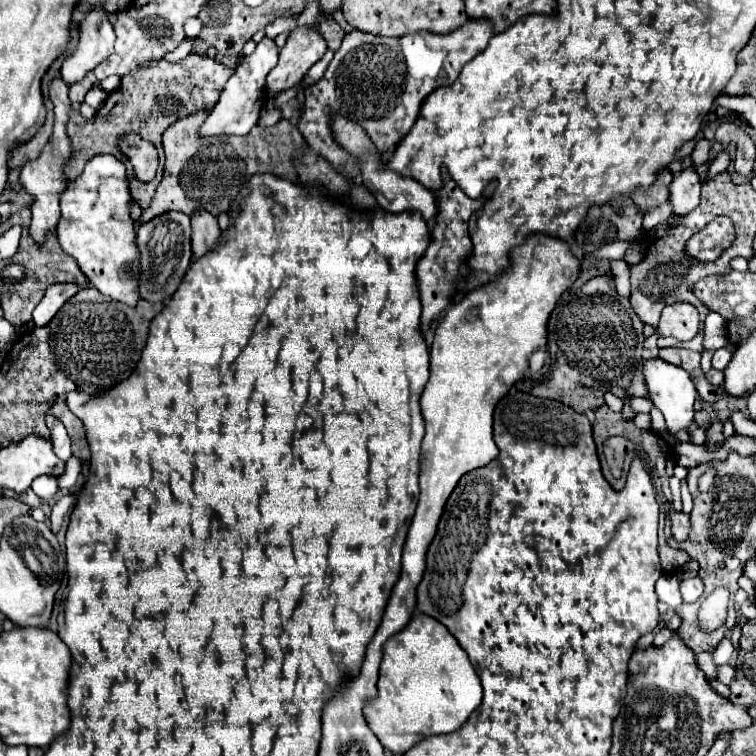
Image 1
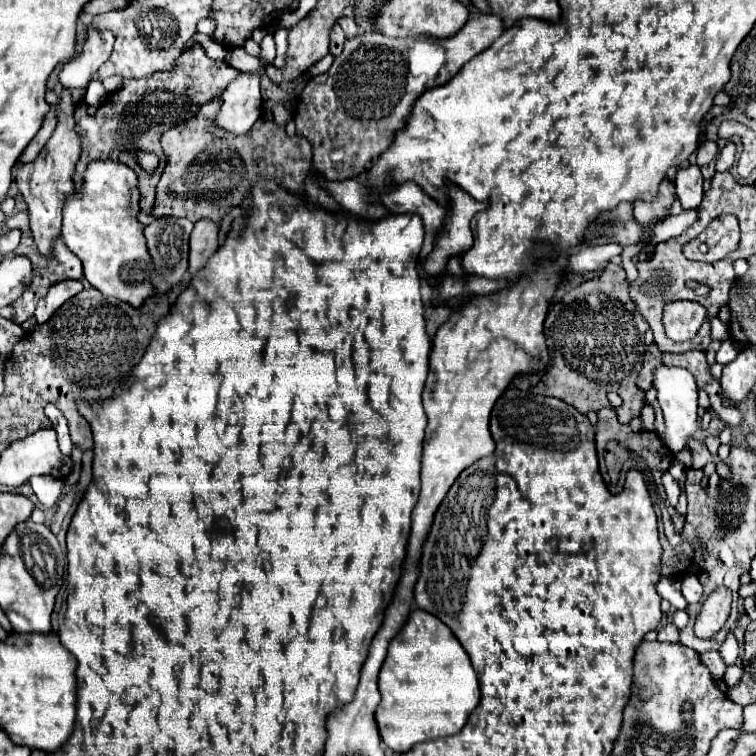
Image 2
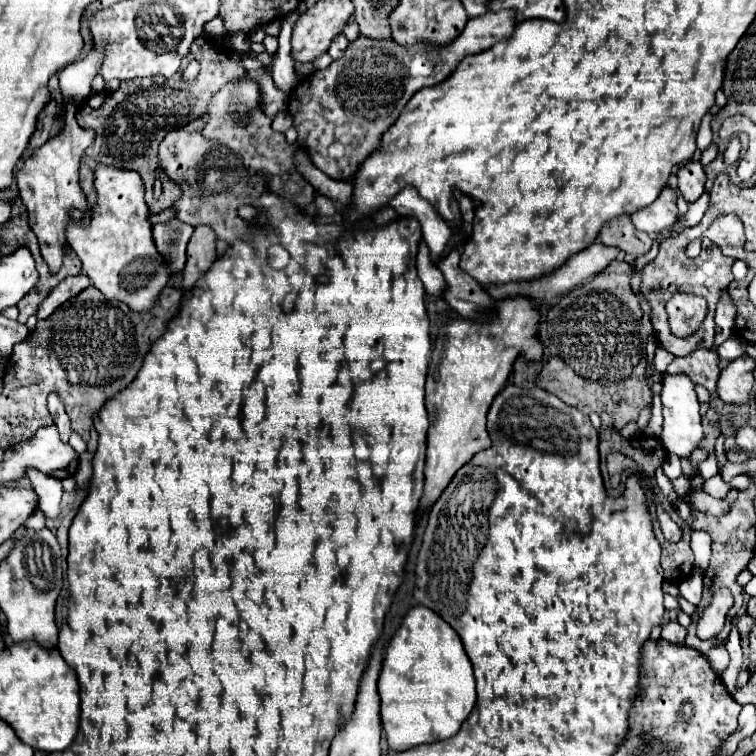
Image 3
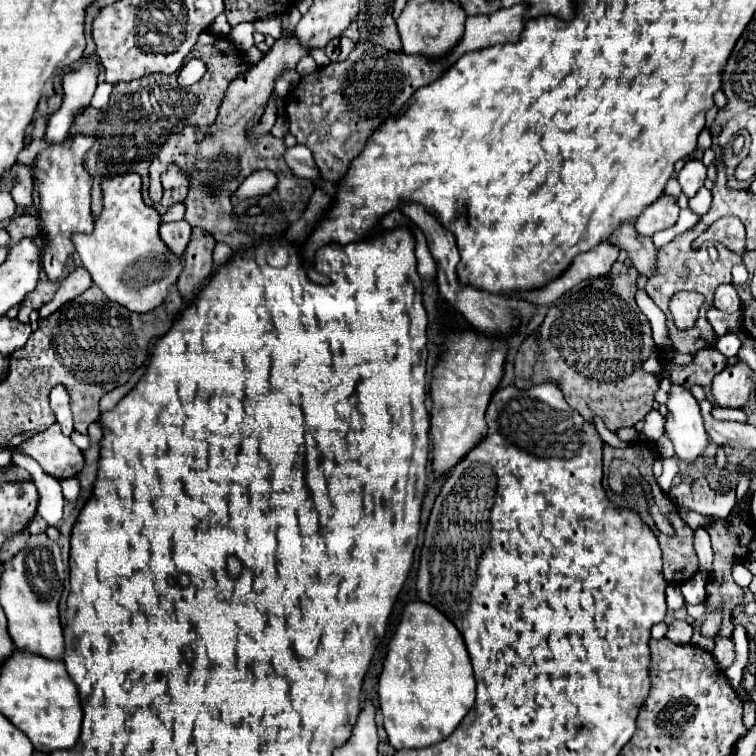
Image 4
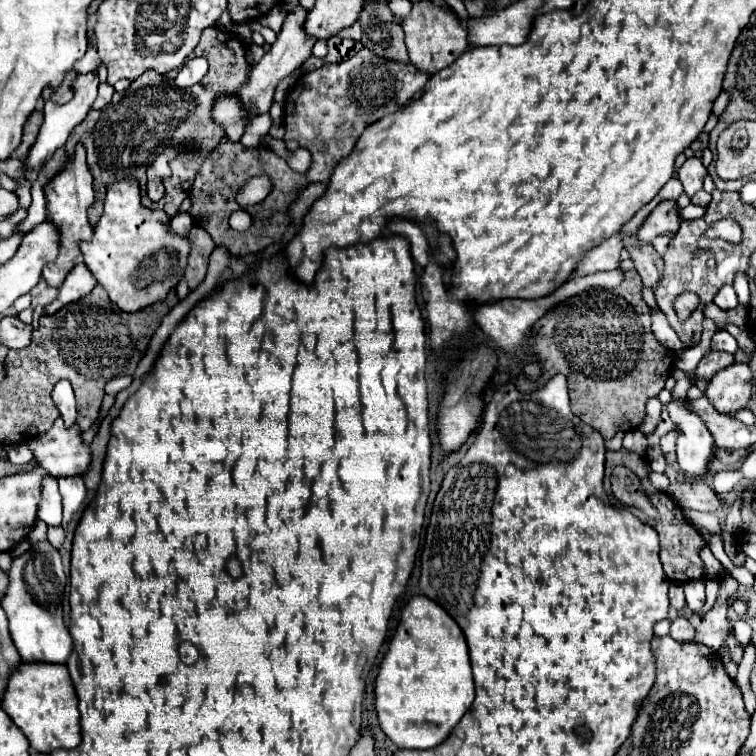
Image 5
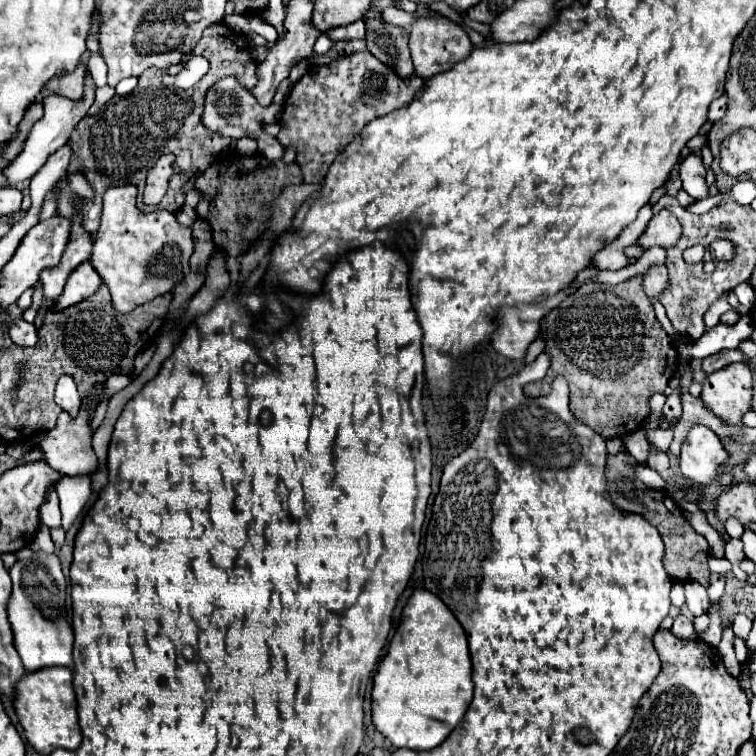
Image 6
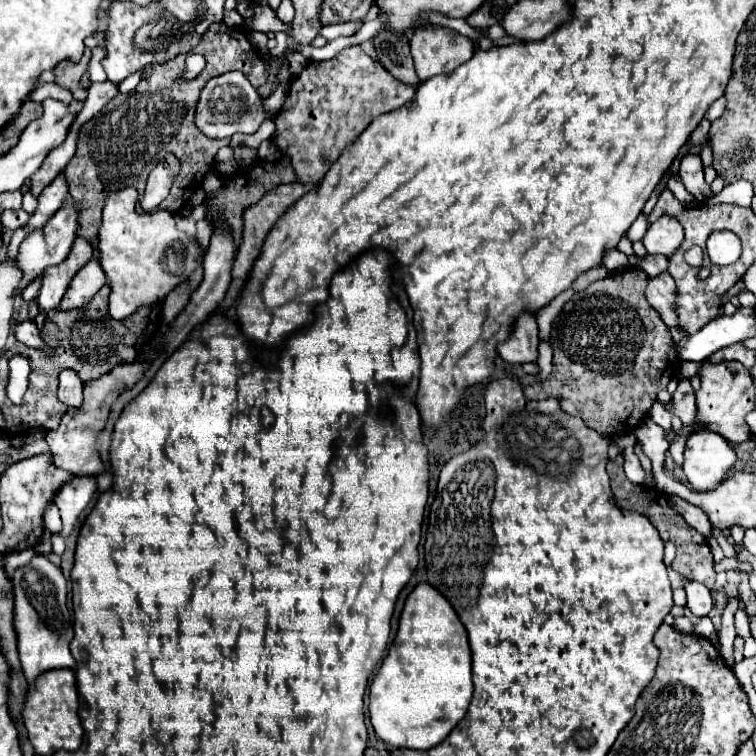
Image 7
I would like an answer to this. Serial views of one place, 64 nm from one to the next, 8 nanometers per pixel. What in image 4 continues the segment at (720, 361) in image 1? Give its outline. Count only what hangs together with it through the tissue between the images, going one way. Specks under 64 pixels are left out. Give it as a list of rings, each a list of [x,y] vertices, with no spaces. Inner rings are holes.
[[[728,332],[728,334],[724,334],[724,336],[718,336],[718,338],[716,338],[714,348],[718,348],[724,356],[732,358],[732,356],[736,356],[736,354],[738,354],[738,350],[740,350],[740,340],[738,340],[732,332]]]

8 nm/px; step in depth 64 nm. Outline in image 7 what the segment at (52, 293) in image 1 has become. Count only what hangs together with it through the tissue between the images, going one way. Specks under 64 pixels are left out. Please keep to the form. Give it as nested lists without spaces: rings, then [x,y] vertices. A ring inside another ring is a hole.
[[[92,258],[70,282],[68,294],[64,296],[64,302],[60,304],[60,310],[72,310],[72,308],[86,308],[88,302],[96,296],[96,292],[106,284],[106,274],[96,258]]]

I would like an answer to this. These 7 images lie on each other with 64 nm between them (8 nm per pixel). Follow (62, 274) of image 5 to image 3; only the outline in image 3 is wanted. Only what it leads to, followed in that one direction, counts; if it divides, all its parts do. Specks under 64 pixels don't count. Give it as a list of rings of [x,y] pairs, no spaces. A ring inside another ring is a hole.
[[[68,104],[66,112],[64,112],[64,116],[66,116],[64,130],[60,134],[56,134],[54,138],[50,138],[44,146],[40,146],[32,158],[24,160],[20,164],[20,170],[16,176],[18,188],[20,188],[20,198],[30,216],[30,226],[34,228],[34,232],[38,236],[42,258],[46,260],[52,274],[56,274],[60,270],[62,258],[66,252],[66,234],[64,232],[72,218],[70,210],[84,212],[84,218],[80,218],[80,222],[84,222],[84,226],[90,224],[88,200],[80,186],[80,158],[86,152],[86,148],[94,144],[96,134],[80,128],[76,124],[74,114],[76,114],[76,106]]]

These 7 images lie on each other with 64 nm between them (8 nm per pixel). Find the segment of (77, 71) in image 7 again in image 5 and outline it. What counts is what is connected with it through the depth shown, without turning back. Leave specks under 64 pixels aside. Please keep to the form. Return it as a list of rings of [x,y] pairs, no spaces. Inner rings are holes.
[[[72,70],[58,88],[46,88],[46,90],[44,90],[44,96],[46,96],[46,98],[52,98],[54,102],[68,102],[70,98],[74,98],[74,96],[72,96],[72,94],[74,94],[74,92],[72,92],[72,90],[74,90],[74,88],[72,88],[72,82],[74,82],[76,78],[78,78],[78,72]]]

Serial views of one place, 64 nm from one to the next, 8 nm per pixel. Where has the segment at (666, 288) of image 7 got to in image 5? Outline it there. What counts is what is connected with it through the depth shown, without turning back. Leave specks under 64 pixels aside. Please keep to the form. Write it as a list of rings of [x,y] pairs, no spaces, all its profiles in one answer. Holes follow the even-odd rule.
[[[630,236],[624,240],[630,258],[634,260],[634,266],[642,278],[642,284],[646,288],[654,288],[656,282],[662,280],[662,272],[664,272],[664,260],[654,252],[652,244],[644,244],[640,240],[636,240],[636,236]]]

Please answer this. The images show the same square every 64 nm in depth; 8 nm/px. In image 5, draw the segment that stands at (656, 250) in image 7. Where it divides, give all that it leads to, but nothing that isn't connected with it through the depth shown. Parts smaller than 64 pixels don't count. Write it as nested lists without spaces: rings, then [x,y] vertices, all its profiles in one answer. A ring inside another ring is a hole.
[[[664,200],[660,202],[650,216],[646,218],[646,222],[640,226],[638,230],[638,240],[640,242],[652,242],[656,236],[674,236],[678,232],[678,212],[676,212],[676,202],[674,200]]]

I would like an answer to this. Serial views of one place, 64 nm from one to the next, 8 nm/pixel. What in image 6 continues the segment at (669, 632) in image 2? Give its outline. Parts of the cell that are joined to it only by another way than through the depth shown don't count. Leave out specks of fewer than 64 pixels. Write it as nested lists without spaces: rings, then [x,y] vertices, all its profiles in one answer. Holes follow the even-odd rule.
[[[682,614],[674,620],[674,626],[672,626],[670,630],[672,630],[672,634],[674,634],[674,636],[684,638],[684,640],[698,638],[698,636],[696,636],[696,632],[694,632],[694,624],[692,624],[692,620],[688,620],[688,618],[686,618],[686,616],[682,616]]]

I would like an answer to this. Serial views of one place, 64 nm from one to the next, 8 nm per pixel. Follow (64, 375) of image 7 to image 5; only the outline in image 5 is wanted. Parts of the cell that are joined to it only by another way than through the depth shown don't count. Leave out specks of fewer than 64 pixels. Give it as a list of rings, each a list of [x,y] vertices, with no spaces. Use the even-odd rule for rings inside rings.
[[[60,380],[52,390],[52,400],[60,410],[60,416],[64,418],[66,426],[72,426],[76,422],[76,396],[72,384],[68,380]]]

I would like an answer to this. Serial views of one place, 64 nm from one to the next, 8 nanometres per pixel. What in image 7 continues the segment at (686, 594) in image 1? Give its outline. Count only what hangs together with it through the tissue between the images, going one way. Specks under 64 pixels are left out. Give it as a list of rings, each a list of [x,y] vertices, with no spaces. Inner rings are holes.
[[[686,582],[684,586],[686,594],[688,594],[688,608],[694,616],[708,616],[708,612],[712,610],[712,596],[710,596],[710,590],[700,584],[700,582]]]

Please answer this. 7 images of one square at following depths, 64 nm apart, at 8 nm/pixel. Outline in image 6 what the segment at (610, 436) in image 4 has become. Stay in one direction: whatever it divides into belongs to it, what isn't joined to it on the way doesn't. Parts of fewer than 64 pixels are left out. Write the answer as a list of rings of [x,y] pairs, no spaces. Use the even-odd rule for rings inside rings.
[[[636,430],[622,438],[626,450],[639,462],[646,464],[649,456],[649,444],[643,430]]]

